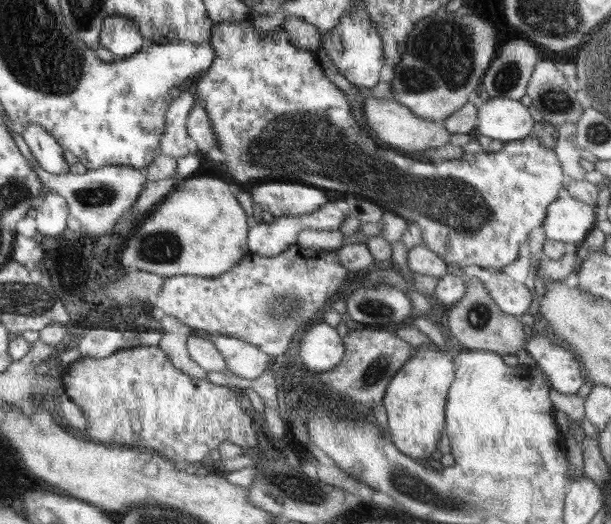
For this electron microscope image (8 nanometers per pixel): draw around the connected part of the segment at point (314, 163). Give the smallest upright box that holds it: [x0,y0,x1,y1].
[196,18,565,270]

